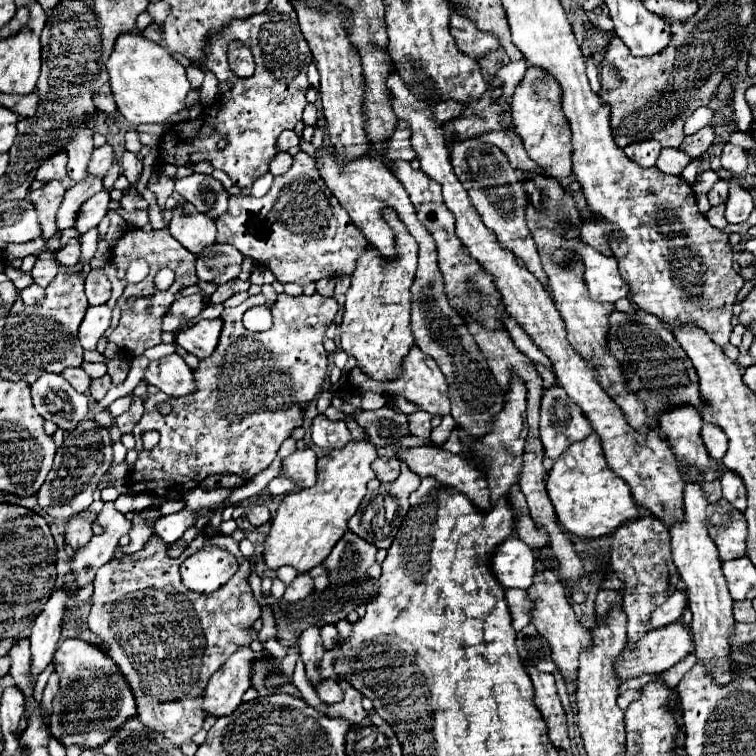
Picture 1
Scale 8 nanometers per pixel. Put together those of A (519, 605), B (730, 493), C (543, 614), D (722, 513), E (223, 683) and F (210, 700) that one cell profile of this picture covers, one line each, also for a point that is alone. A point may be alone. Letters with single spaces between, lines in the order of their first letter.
A
B
C
D
E F

